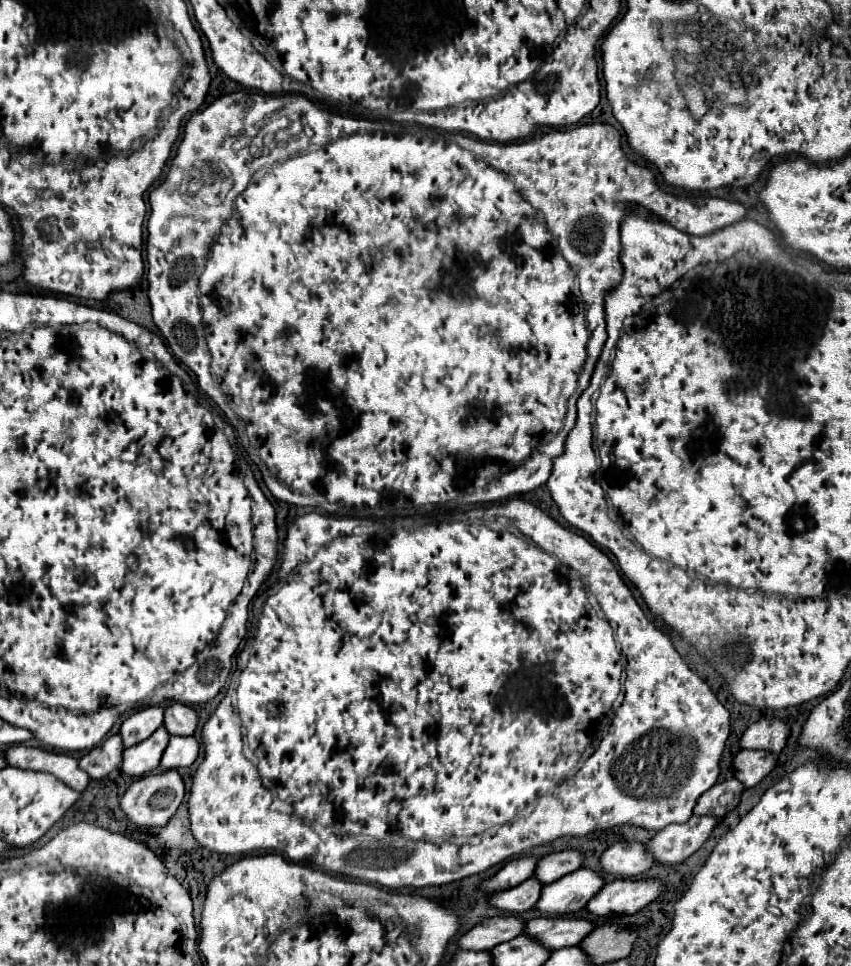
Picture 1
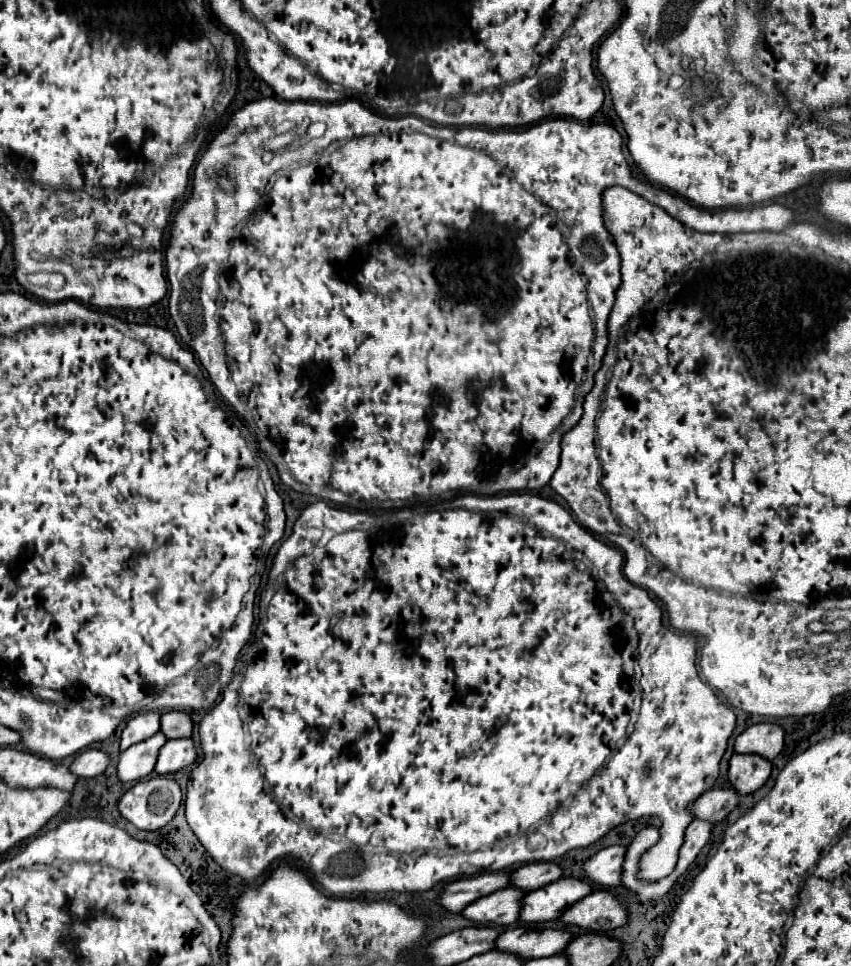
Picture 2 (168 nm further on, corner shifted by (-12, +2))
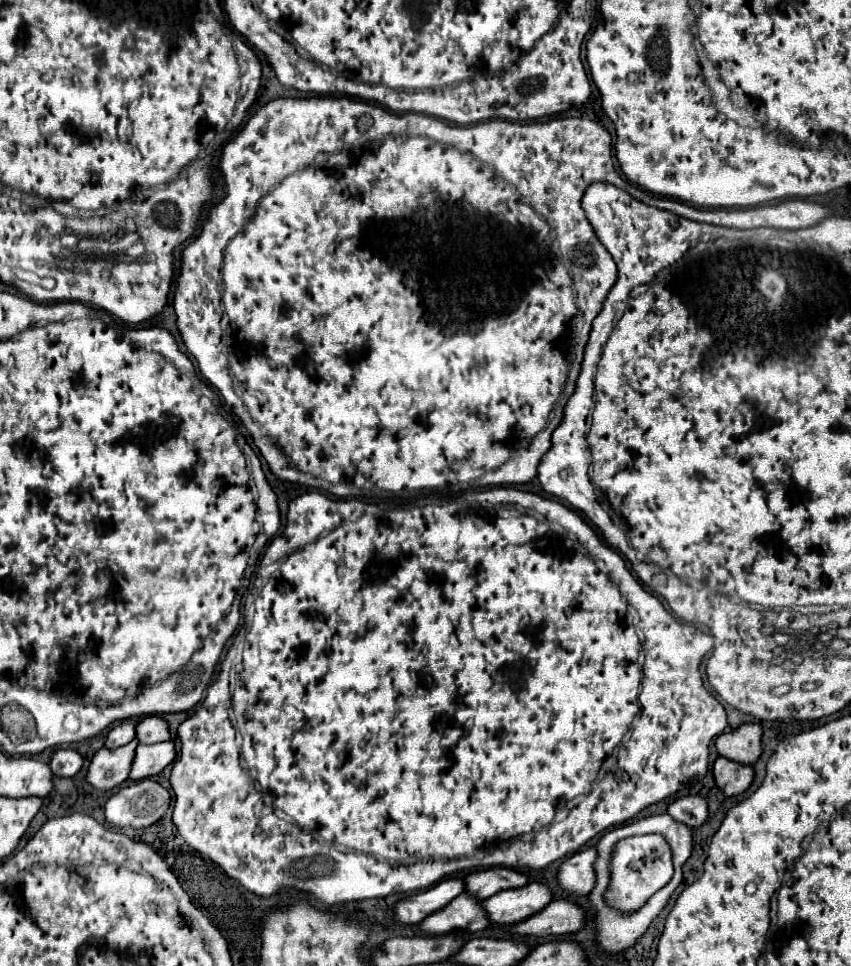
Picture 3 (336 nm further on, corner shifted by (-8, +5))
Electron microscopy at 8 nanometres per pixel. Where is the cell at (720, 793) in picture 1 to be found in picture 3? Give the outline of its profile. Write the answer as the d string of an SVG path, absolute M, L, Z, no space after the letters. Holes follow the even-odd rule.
M689 795L689 797L681 797L675 803L669 805L667 813L685 823L687 827L699 827L701 823L705 823L705 819L709 817L709 803L705 797L699 795Z

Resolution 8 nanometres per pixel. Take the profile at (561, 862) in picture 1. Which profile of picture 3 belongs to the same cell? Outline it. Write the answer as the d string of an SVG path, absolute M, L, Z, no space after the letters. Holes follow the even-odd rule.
M493 867L487 871L477 871L465 877L465 891L485 899L491 897L493 893L499 893L501 889L515 889L521 885L527 885L529 879L527 875L515 871L515 869L507 869L507 867Z

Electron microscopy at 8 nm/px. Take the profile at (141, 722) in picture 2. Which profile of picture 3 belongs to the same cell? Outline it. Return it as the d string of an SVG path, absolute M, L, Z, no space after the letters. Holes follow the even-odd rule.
M123 721L123 723L115 725L107 735L105 747L117 749L121 745L127 745L131 739L135 739L135 727L137 727L137 723L133 723L133 721Z

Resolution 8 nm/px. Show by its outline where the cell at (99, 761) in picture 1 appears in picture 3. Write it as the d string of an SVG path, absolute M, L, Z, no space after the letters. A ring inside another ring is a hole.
M57 749L49 765L57 777L75 777L83 767L83 755L73 749Z

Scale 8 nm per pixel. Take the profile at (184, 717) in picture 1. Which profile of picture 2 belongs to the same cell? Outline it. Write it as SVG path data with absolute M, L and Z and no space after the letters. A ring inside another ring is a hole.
M163 712L161 714L161 732L165 734L167 740L173 738L189 738L191 736L193 722L187 712Z

